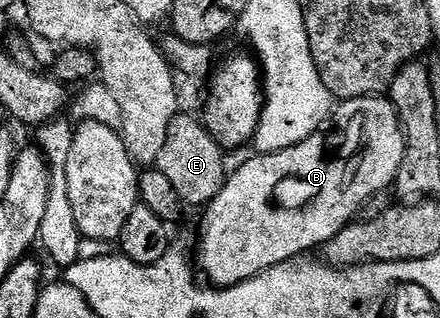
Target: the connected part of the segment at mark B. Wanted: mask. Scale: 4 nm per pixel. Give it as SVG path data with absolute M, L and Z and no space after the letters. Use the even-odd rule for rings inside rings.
M387 96L359 97L349 101L340 101L335 106L330 118L330 124L321 128L320 132L315 133L314 136L306 138L302 143L298 143L294 147L286 147L285 149L264 151L256 156L260 157L250 158L245 165L240 165L233 173L231 170L227 174L222 191L218 191L215 199L203 210L204 218L200 221L200 242L196 245L194 261L198 266L199 272L201 274L204 272L212 280L209 282L216 287L239 285L240 282L249 281L260 273L269 272L274 266L281 265L284 261L291 261L293 257L307 254L309 251L319 250L330 239L334 239L334 235L342 232L347 225L353 224L354 218L360 212L362 203L366 203L366 199L370 199L372 193L382 193L391 190L395 186L396 176L404 159L403 127L400 125L400 119L396 114L395 107Z

